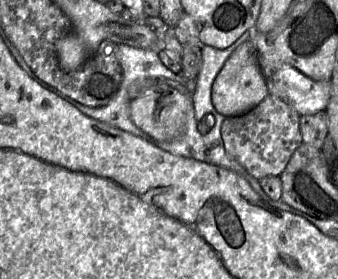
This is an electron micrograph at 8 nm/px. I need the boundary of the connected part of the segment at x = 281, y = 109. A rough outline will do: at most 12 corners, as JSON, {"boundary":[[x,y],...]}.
{"boundary":[[269,93],[225,118],[224,148],[254,178],[280,176],[300,116]]}

